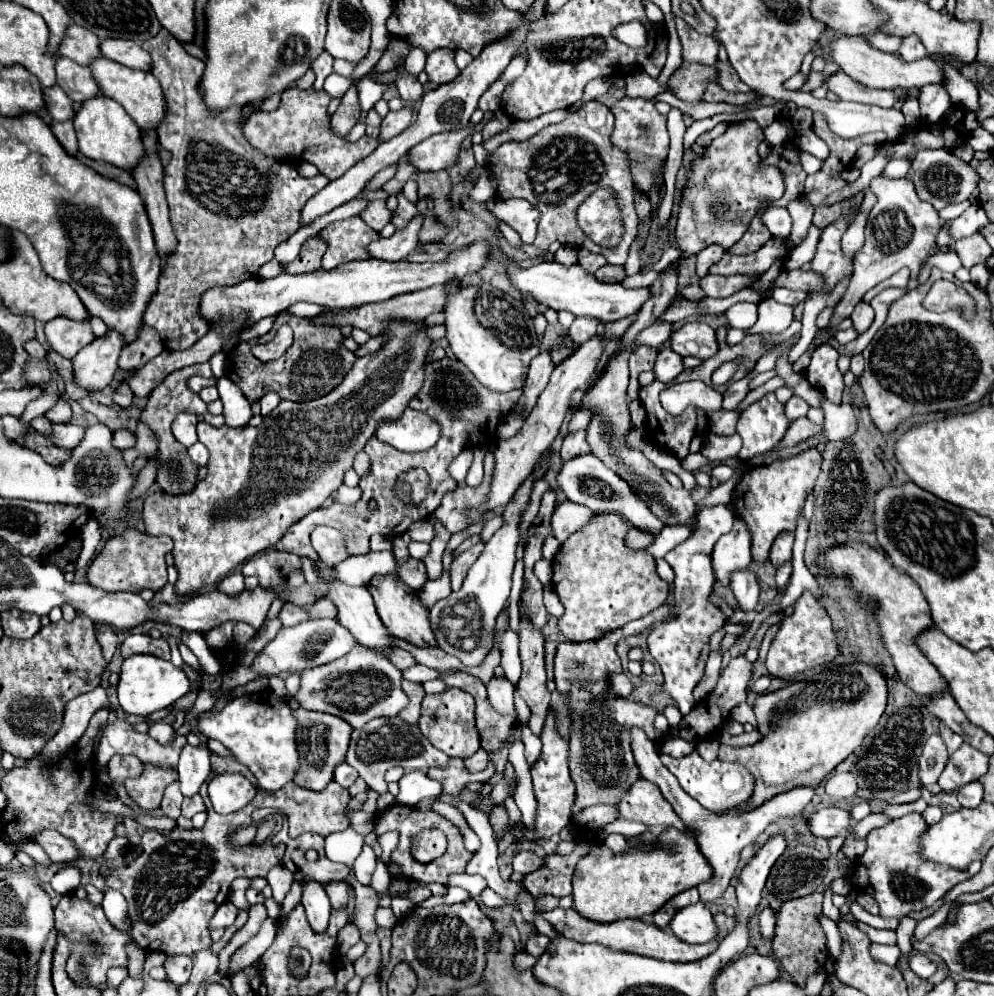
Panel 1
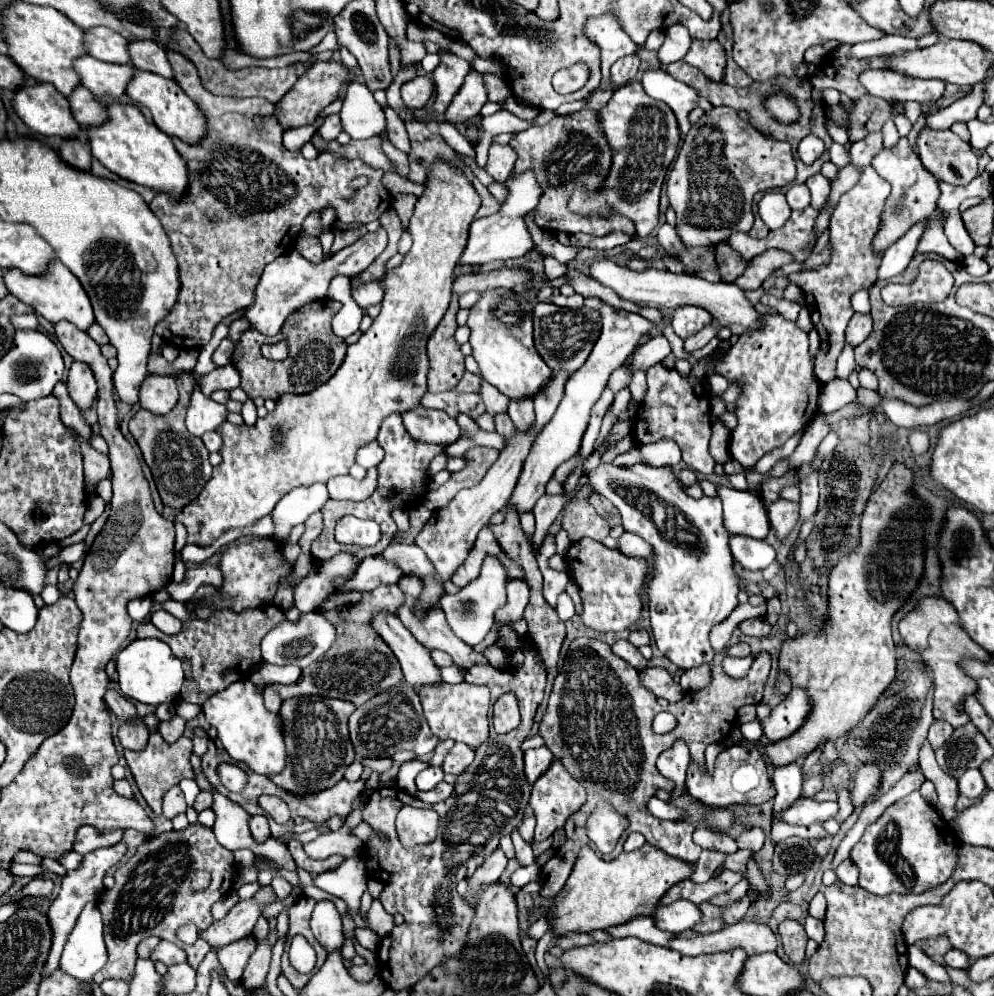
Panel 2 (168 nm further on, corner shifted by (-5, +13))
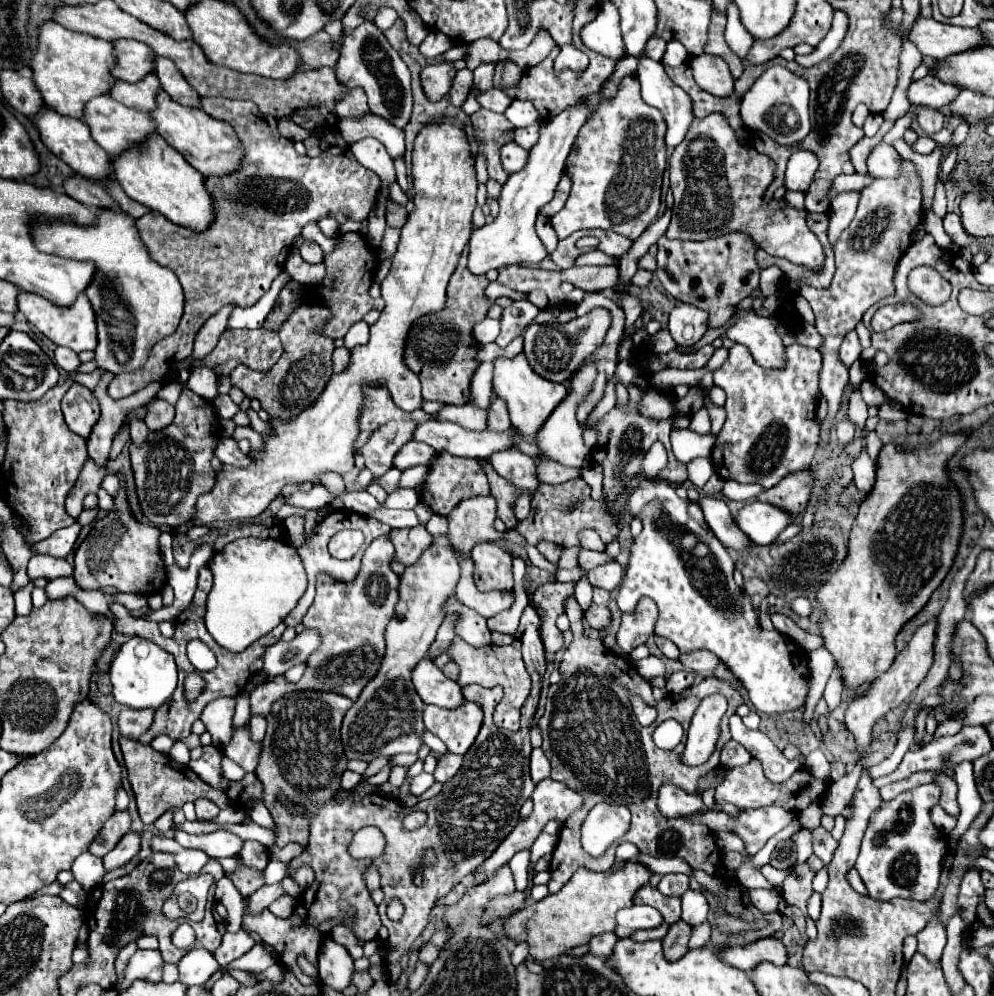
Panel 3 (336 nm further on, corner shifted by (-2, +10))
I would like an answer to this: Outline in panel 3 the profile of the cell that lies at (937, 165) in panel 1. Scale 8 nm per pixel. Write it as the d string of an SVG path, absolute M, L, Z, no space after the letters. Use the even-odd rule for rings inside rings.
M922 107L922 115L918 117L918 123L920 123L920 127L922 127L922 131L924 131L926 135L938 133L938 131L942 129L942 121L944 121L944 117L942 117L936 109L932 109L932 107Z

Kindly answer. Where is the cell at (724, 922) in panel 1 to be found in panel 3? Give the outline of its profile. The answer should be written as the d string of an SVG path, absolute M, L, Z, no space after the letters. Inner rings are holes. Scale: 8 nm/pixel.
M678 921L670 925L666 933L666 943L664 943L664 955L666 959L680 959L688 951L688 941L692 935L692 925L686 921Z

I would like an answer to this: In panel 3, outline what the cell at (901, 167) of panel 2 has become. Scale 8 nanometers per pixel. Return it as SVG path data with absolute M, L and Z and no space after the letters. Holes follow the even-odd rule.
M880 143L872 149L868 157L868 173L872 177L896 179L902 173L902 157L892 145Z

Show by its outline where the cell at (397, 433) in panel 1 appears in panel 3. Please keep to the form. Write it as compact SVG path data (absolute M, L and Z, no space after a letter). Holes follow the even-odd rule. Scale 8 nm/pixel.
M426 421L420 423L414 431L414 439L432 445L436 451L448 451L450 455L458 455L458 457L480 457L480 459L488 459L488 455L492 455L494 451L502 451L502 449L510 449L512 445L518 447L520 451L524 451L526 455L536 457L538 449L534 447L534 441L530 439L520 439L514 435L514 431L504 431L504 433L494 433L494 431L470 431L460 427L458 423L452 421Z

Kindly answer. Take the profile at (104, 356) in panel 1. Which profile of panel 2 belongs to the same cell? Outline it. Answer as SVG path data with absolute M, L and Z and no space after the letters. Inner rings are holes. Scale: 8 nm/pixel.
M73 362L67 378L67 388L69 396L75 402L75 406L85 412L91 408L93 400L97 398L97 384L91 368L83 362Z

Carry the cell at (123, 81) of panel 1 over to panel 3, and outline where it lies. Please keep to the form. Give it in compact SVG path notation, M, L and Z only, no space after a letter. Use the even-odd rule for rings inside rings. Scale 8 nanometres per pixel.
M158 91L156 109L150 111L150 117L154 119L154 125L158 127L158 133L166 139L166 143L180 151L186 161L192 163L202 175L226 175L238 169L242 147L236 139L234 129L226 121L218 121L206 115L202 109L186 107L174 101L166 91Z

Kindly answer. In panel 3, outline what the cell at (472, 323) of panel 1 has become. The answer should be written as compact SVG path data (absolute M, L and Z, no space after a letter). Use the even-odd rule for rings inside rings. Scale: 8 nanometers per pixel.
M518 353L512 359L508 359L504 355L494 359L492 391L494 391L496 397L500 397L506 403L512 427L516 427L526 437L534 437L538 427L542 427L542 421L546 421L550 411L554 411L554 407L566 397L566 387L562 383L552 383L552 381L540 377L530 367L530 363L526 361L524 353Z

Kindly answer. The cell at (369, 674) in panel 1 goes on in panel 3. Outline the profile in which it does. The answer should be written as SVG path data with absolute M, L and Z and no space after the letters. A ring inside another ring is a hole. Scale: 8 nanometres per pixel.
M388 535L378 537L370 543L362 557L362 569L352 583L338 583L326 575L318 577L316 599L304 615L304 627L314 627L322 635L322 647L310 655L306 671L298 683L288 683L282 679L270 679L258 683L250 691L252 715L268 715L272 703L292 691L334 691L356 701L362 689L376 677L378 667L382 665L386 653L384 631L398 603L398 583L400 577L388 567L390 557L394 555L394 543Z

